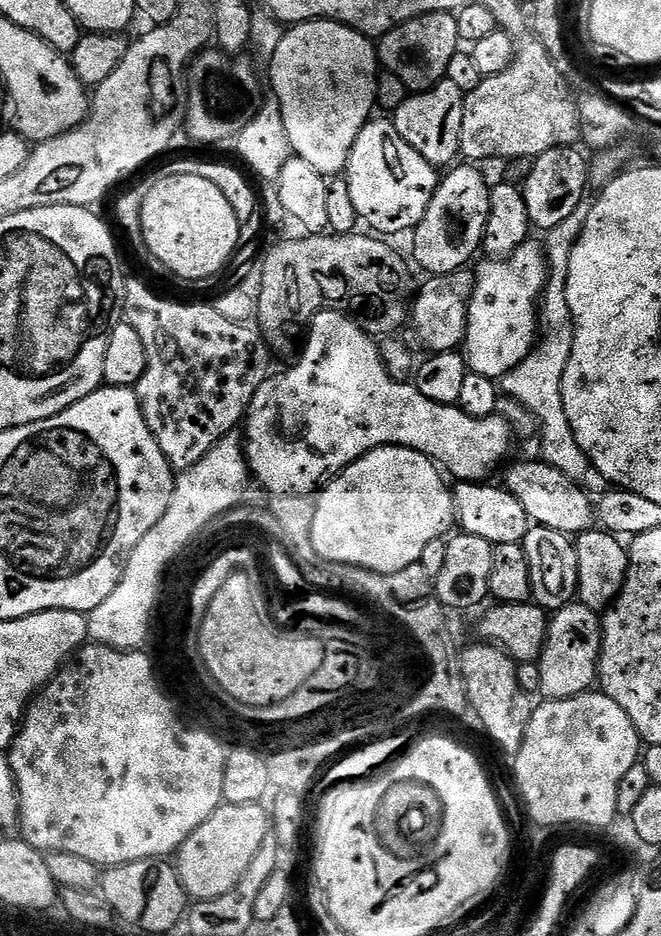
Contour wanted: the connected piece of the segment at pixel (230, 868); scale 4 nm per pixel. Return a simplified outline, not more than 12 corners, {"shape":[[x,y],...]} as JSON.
{"shape":[[263,803],[220,805],[174,860],[193,901],[233,892],[270,836]]}

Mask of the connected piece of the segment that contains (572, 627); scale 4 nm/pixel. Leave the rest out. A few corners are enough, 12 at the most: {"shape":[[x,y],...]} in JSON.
{"shape":[[579,602],[549,619],[540,696],[565,700],[598,680],[601,613]]}

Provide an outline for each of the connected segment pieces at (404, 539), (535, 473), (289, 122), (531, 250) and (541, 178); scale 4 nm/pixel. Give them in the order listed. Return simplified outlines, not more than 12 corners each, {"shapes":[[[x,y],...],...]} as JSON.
{"shapes":[[[370,450],[315,497],[312,547],[384,575],[457,523],[437,464]],[[509,463],[503,487],[533,525],[589,531],[593,497],[562,470]],[[293,24],[270,54],[293,153],[348,167],[377,107],[373,41]],[[535,242],[475,269],[462,345],[499,381],[538,343],[548,258]],[[573,146],[531,161],[522,187],[533,229],[585,203],[590,160]]]}

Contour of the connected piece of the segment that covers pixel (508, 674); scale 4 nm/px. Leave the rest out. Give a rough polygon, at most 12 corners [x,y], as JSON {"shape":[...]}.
{"shape":[[479,643],[460,656],[469,707],[509,756],[534,704],[515,660]]}

